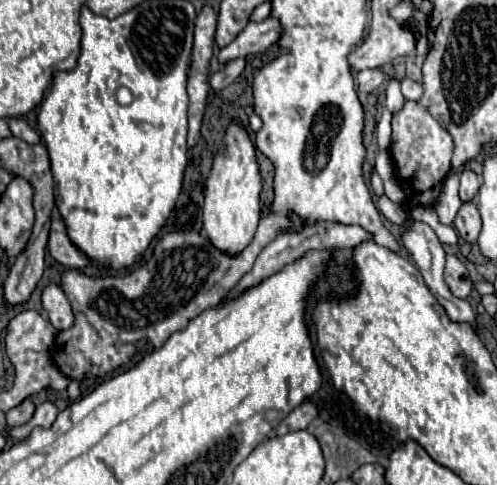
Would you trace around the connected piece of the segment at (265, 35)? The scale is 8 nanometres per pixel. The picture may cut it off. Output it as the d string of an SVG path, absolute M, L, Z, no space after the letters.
M266 17L264 21L256 23L250 21L246 29L228 45L220 51L218 59L222 63L228 63L236 57L252 57L252 55L262 55L270 45L278 43L278 39L284 35L284 29L278 19Z

